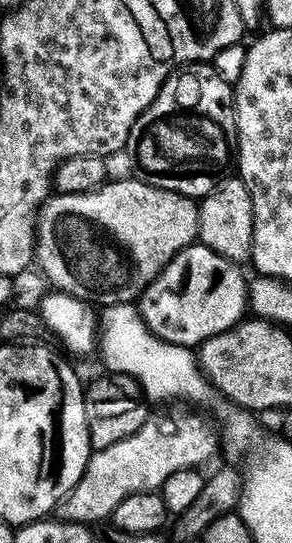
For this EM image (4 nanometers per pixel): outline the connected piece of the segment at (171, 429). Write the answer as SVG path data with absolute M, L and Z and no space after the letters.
M176 412L173 416L156 416L153 415L144 426L142 430L138 430L138 434L134 434L130 438L126 438L122 442L118 442L114 446L110 446L106 450L101 452L96 452L95 455L89 459L88 469L84 472L84 476L79 482L74 486L74 490L69 492L63 500L60 501L58 505L58 516L61 521L65 524L82 524L85 526L97 526L96 524L103 525L105 522L111 521L114 510L118 510L118 506L122 506L122 502L126 502L126 498L134 498L134 494L146 494L147 492L156 494L161 491L164 487L164 483L170 478L174 478L174 474L179 472L190 472L193 470L203 469L203 464L211 458L216 452L216 440L218 444L218 436L208 429L208 424L200 416L195 416L192 412Z

